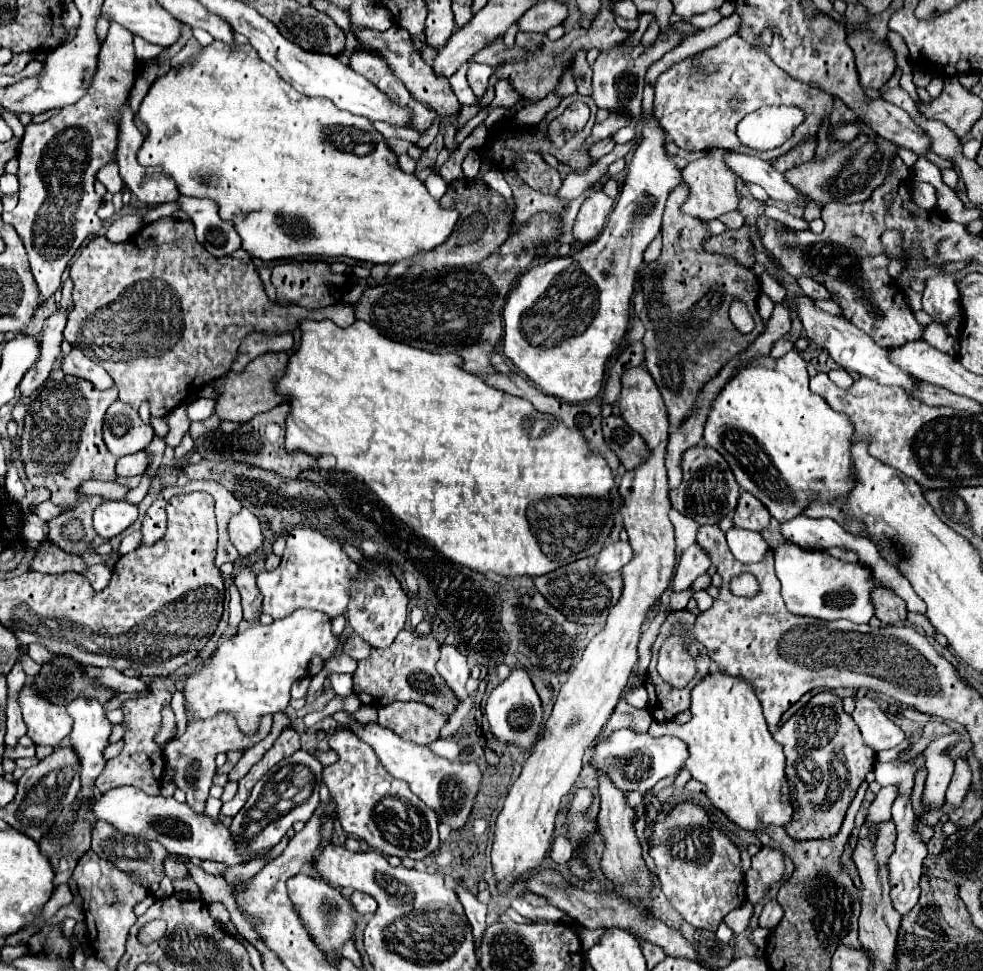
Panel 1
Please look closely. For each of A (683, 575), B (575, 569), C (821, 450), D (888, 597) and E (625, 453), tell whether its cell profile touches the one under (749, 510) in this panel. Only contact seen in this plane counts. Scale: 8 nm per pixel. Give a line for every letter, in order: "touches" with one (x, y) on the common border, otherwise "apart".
A: apart
B: apart
C: touches (760, 501)
D: apart
E: apart

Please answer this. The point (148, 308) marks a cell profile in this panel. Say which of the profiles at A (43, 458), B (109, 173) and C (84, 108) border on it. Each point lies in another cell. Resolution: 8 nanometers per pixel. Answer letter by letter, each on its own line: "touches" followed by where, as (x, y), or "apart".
A: touches (117, 391)
B: apart
C: touches (71, 261)

